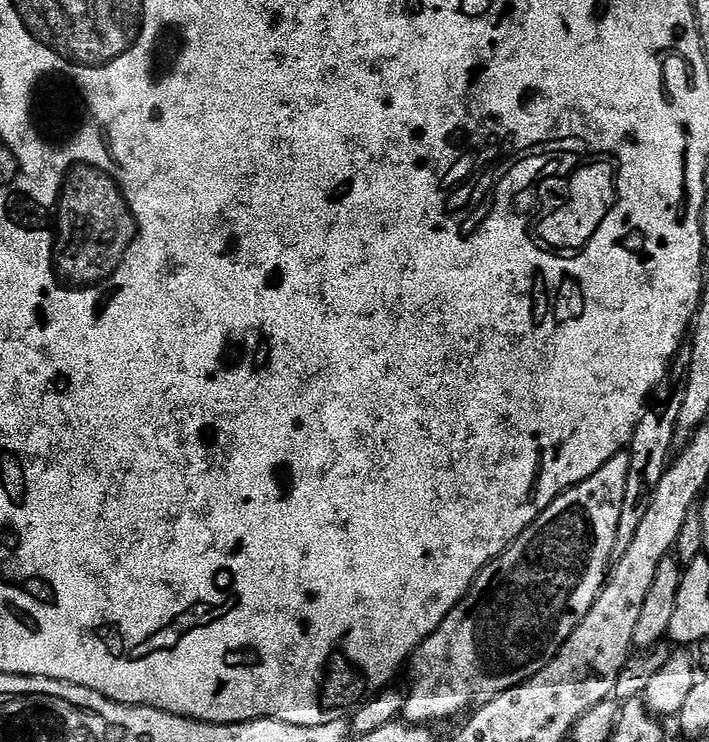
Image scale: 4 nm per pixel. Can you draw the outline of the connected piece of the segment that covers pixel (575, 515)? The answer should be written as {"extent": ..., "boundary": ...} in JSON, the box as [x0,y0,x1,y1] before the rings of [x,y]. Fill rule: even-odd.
{"extent":[403,451,630,726],"boundary":[[[627,451],[619,452],[606,466],[602,466],[590,478],[586,478],[580,484],[575,484],[573,488],[567,488],[562,492],[557,500],[537,518],[530,527],[528,527],[521,536],[517,538],[505,552],[498,558],[494,558],[486,567],[480,571],[478,578],[470,586],[470,590],[446,614],[444,621],[438,626],[438,630],[430,633],[416,651],[410,657],[410,669],[412,668],[412,685],[406,688],[406,699],[404,701],[403,719],[409,724],[427,724],[436,726],[439,720],[452,720],[455,716],[463,717],[469,710],[477,706],[491,705],[492,699],[522,682],[526,682],[538,670],[542,670],[558,654],[558,650],[574,634],[574,630],[586,618],[590,606],[598,598],[601,588],[604,586],[605,579],[610,571],[610,565],[613,563],[612,551],[614,550],[614,534],[618,530],[618,517],[622,515],[622,498],[626,498],[626,474],[630,474],[630,458]]]}

